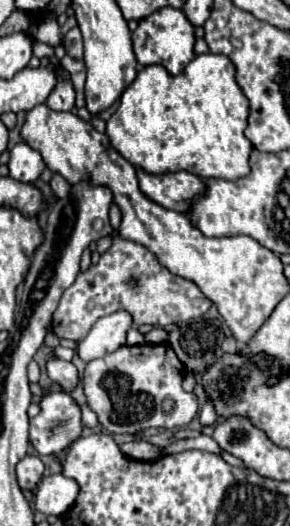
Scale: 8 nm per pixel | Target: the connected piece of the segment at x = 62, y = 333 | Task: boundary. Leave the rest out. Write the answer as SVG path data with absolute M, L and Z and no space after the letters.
M113 237L111 249L99 257L99 263L91 265L85 273L79 273L75 283L63 293L59 307L53 313L53 333L61 339L73 339L79 343L97 319L121 309L133 315L135 327L143 323L165 327L169 323L201 317L209 307L211 301L205 299L193 281L173 275L143 245L123 237Z

